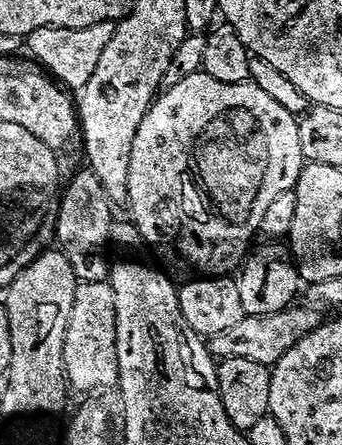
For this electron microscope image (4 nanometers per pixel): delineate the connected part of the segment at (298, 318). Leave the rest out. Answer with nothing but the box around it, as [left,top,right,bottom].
[209,303,325,366]

